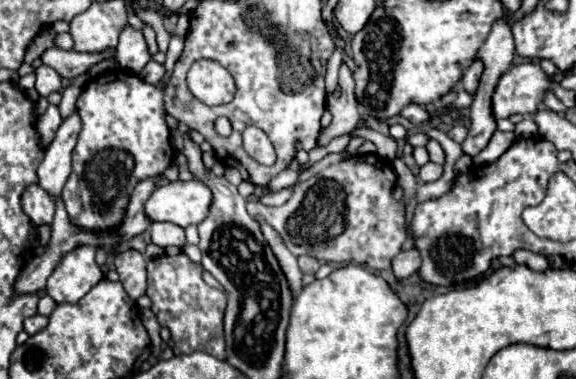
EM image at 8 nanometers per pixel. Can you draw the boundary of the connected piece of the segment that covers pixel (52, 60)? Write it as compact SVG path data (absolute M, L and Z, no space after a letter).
M48 48L40 58L42 58L42 64L54 68L62 78L72 80L72 78L84 74L92 64L96 64L108 56L112 56L110 50L98 52L98 54L86 54L86 52L74 52L74 50L66 52L60 48Z

